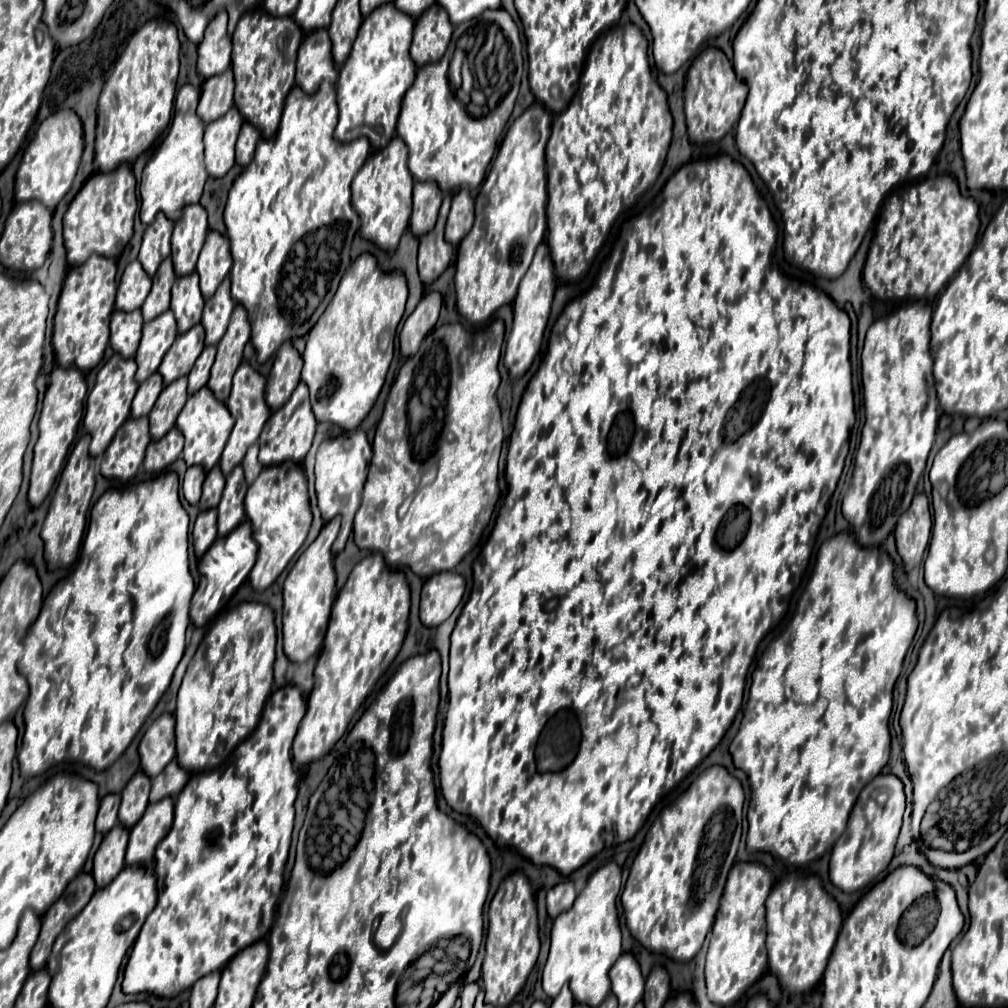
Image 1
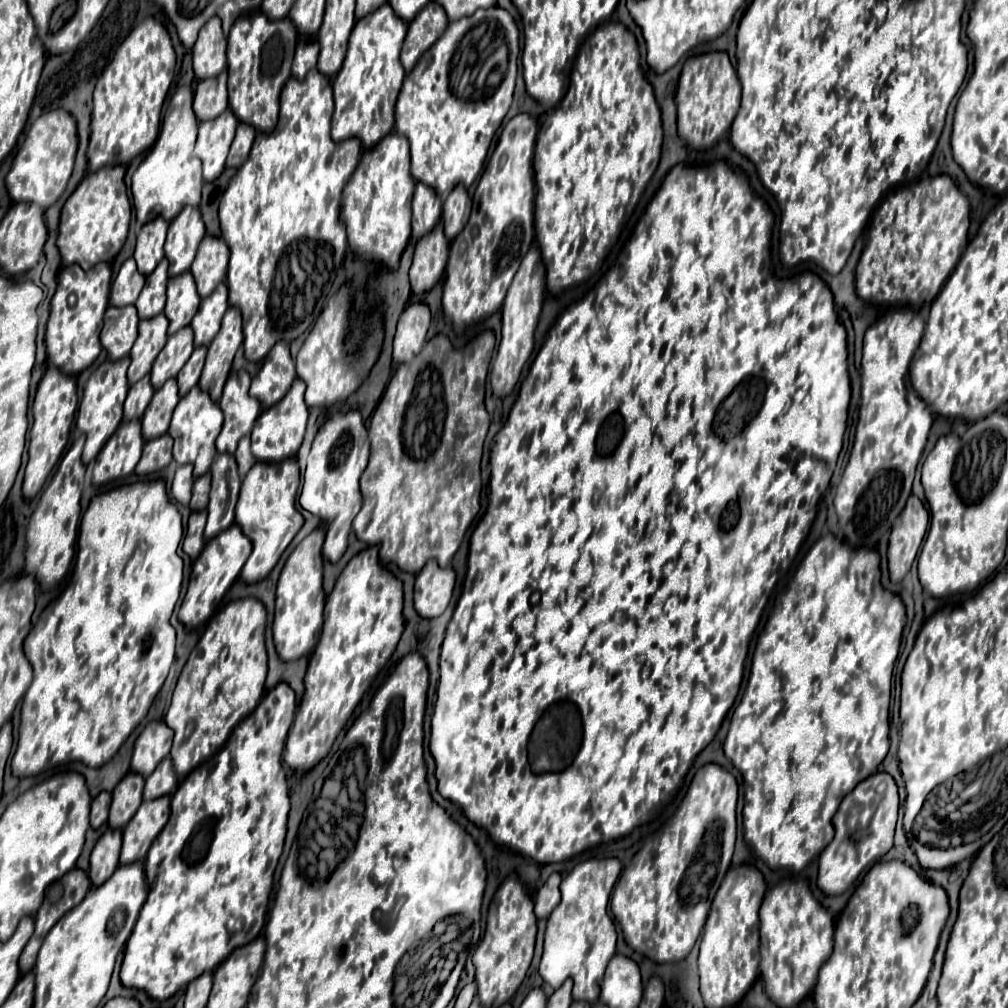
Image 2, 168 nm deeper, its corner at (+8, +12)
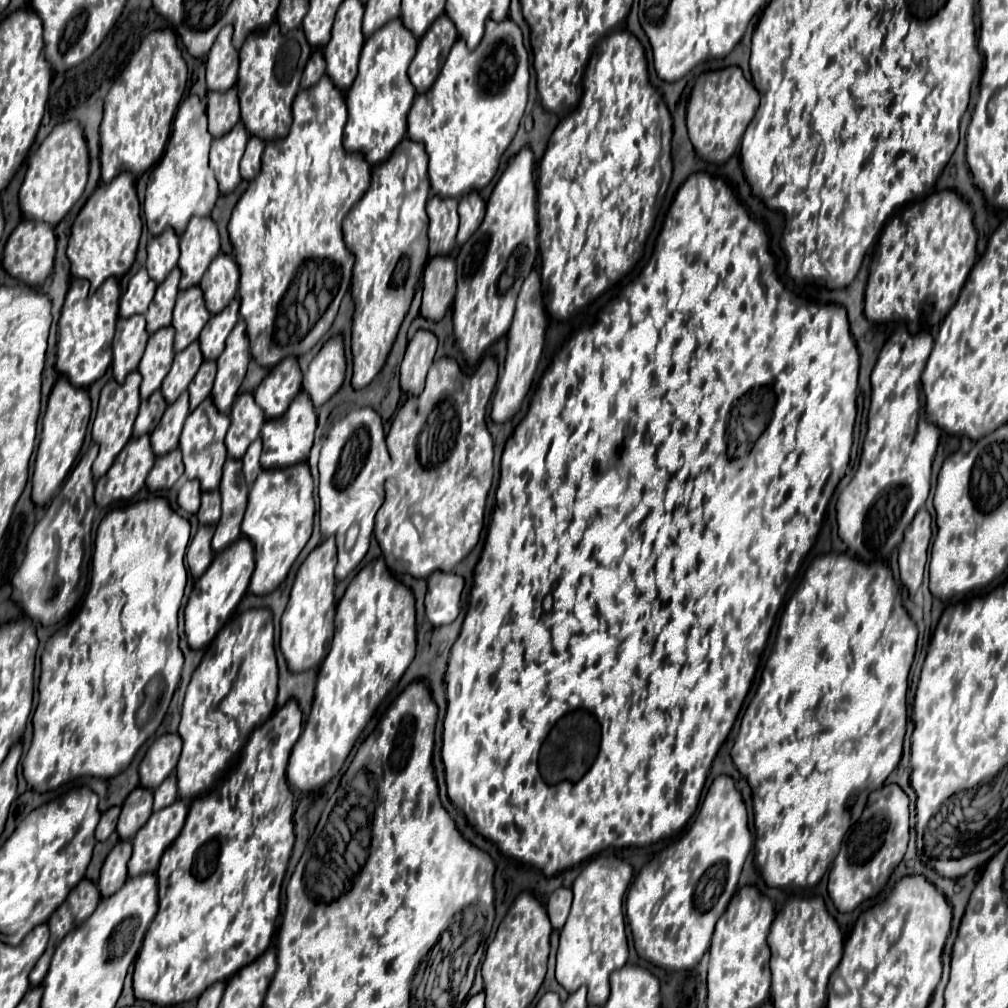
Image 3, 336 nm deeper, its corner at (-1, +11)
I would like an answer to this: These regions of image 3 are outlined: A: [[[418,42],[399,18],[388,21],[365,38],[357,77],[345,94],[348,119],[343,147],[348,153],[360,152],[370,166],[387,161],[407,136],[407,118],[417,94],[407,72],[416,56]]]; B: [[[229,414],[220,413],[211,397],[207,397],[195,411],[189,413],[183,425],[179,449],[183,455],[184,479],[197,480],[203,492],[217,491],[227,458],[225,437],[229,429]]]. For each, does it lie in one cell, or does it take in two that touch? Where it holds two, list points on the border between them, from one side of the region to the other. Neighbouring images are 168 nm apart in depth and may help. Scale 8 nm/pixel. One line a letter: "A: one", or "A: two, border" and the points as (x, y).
A: one
B: one

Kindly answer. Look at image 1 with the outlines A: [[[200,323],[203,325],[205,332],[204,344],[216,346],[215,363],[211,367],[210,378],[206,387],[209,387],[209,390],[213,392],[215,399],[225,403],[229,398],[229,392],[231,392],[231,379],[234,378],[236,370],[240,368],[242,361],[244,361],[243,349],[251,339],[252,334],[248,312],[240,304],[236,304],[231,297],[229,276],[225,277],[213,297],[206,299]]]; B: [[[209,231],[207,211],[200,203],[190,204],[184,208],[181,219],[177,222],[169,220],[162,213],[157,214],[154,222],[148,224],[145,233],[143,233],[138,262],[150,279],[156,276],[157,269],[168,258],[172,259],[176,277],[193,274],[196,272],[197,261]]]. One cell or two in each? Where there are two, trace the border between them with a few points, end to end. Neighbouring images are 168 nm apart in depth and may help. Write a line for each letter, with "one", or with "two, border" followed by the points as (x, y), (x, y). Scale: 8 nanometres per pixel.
A: two, border (236, 304), (231, 312), (227, 327), (216, 346)
B: two, border (174, 222), (169, 241), (169, 257)

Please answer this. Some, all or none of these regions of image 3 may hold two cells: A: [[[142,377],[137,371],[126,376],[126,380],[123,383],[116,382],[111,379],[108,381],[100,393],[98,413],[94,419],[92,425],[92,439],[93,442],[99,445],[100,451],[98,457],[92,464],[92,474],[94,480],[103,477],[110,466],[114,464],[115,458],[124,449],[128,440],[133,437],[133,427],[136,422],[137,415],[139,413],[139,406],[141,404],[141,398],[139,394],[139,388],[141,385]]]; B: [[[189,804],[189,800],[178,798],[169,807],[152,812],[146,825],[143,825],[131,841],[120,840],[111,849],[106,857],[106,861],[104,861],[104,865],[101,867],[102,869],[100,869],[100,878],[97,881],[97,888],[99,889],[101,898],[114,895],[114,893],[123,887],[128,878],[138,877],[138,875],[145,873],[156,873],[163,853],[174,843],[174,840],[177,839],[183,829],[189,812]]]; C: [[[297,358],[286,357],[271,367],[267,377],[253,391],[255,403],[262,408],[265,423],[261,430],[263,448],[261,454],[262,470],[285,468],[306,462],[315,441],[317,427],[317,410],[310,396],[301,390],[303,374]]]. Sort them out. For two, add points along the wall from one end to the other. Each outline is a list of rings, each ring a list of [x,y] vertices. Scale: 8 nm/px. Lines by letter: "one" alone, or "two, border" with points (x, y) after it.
A: one
B: two, border (131, 841), (132, 852), (126, 864), (126, 874), (128, 877)
C: two, border (300, 389), (280, 416), (265, 420)

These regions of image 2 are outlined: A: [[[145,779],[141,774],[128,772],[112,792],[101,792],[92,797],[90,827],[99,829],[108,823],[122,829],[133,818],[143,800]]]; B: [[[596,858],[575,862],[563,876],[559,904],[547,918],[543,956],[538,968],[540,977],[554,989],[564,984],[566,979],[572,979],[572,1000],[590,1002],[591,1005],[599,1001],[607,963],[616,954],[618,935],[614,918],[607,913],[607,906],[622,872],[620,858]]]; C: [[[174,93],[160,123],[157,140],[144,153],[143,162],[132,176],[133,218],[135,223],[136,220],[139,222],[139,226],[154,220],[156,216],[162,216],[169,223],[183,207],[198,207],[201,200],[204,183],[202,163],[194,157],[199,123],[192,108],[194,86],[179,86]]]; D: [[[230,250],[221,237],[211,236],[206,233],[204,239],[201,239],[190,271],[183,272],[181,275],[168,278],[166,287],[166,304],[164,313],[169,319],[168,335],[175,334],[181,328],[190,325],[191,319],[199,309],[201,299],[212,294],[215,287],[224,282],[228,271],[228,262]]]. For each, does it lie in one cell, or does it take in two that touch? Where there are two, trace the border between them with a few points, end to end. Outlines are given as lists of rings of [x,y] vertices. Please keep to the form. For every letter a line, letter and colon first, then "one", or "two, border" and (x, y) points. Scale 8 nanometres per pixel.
A: two, border (112, 792), (107, 816), (108, 822)
B: one
C: one
D: two, border (190, 270), (196, 285), (196, 291), (201, 298)

